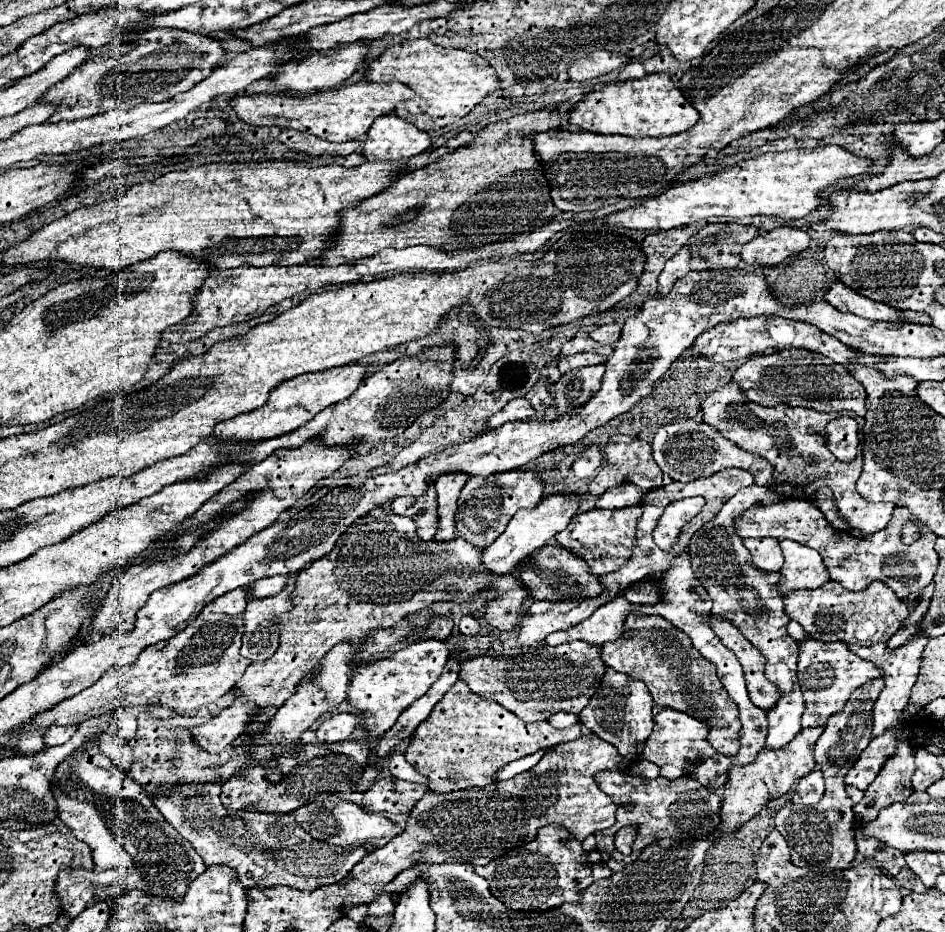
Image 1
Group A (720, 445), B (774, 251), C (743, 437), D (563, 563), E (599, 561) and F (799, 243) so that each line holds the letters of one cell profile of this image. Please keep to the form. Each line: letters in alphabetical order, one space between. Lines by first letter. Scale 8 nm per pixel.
A
B F
C
D
E

